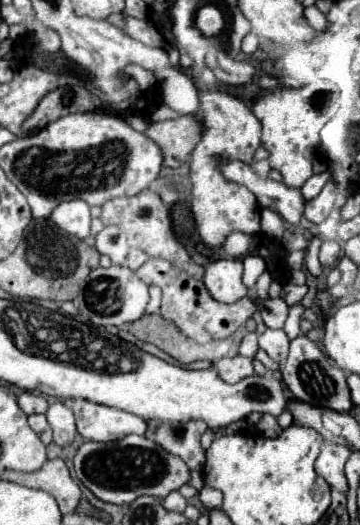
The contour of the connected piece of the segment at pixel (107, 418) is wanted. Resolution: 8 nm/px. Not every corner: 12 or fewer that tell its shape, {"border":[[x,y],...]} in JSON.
{"border":[[86,399],[74,411],[84,441],[108,443],[144,435],[142,417]]}

